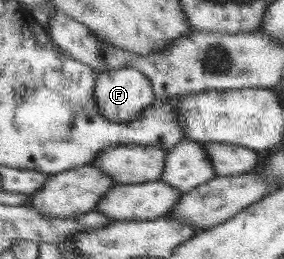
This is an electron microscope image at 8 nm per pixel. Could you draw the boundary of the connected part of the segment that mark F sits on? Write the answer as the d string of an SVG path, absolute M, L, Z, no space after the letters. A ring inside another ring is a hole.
M124 66L121 70L105 70L96 78L94 97L99 114L113 122L133 121L156 99L151 81L133 66Z

